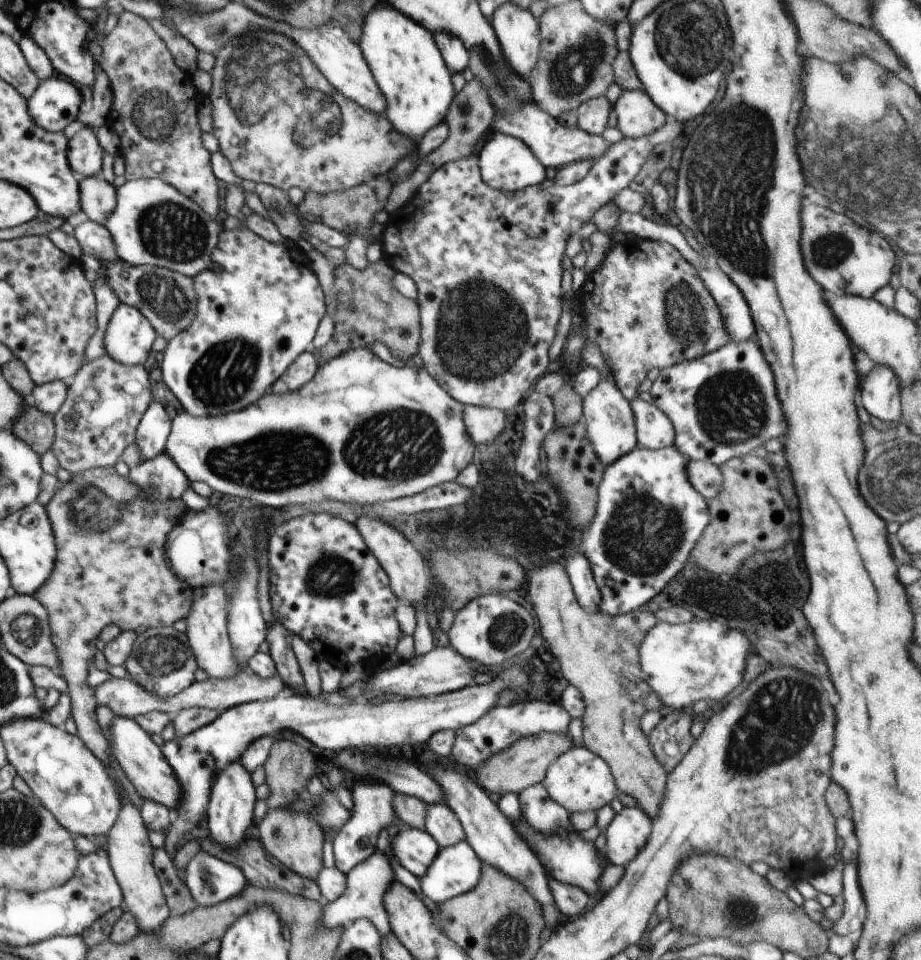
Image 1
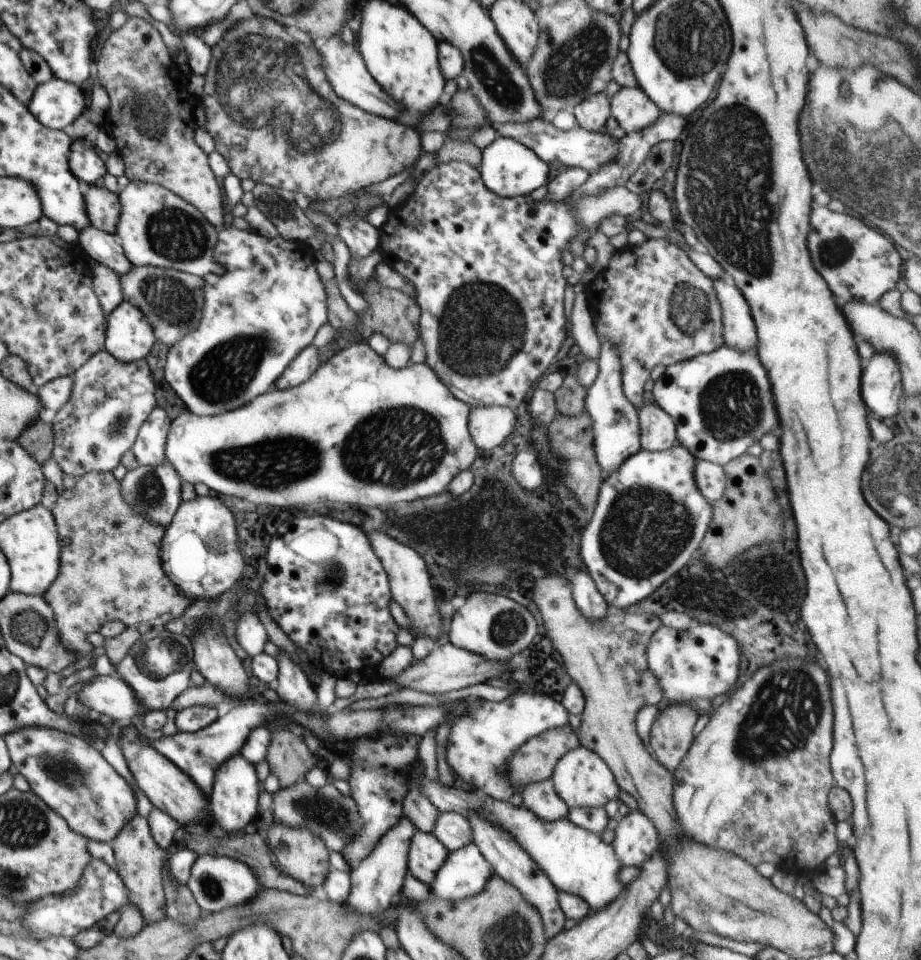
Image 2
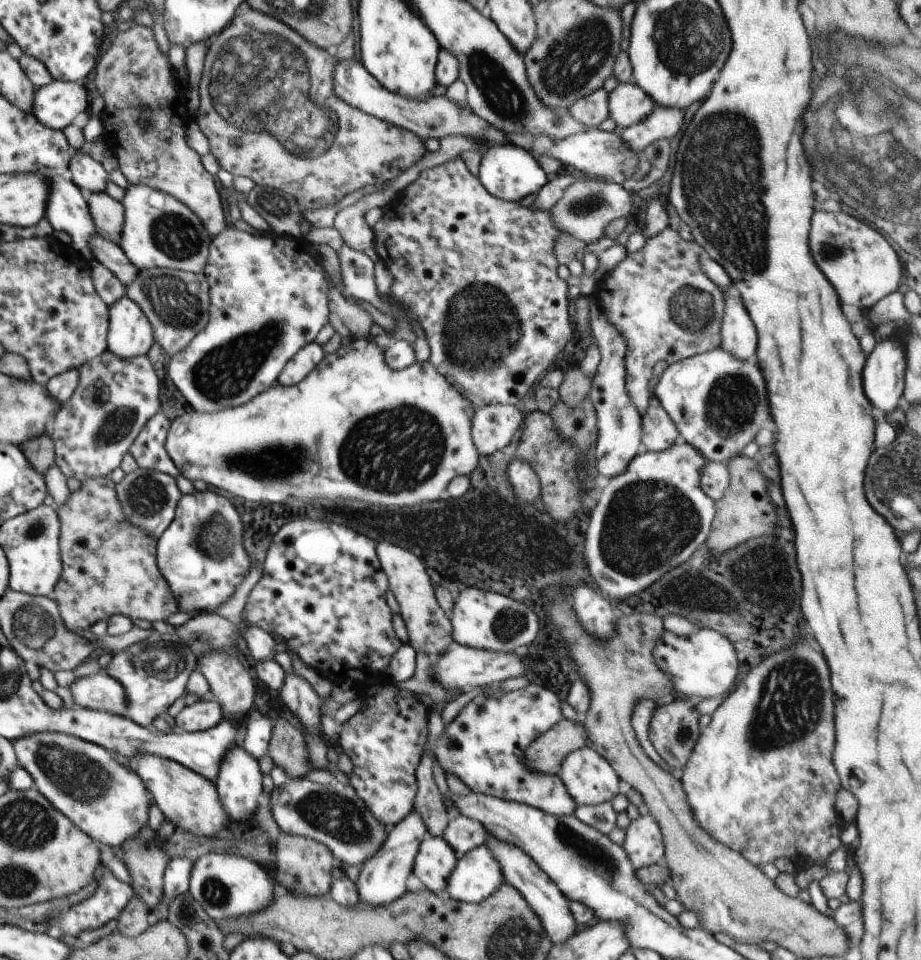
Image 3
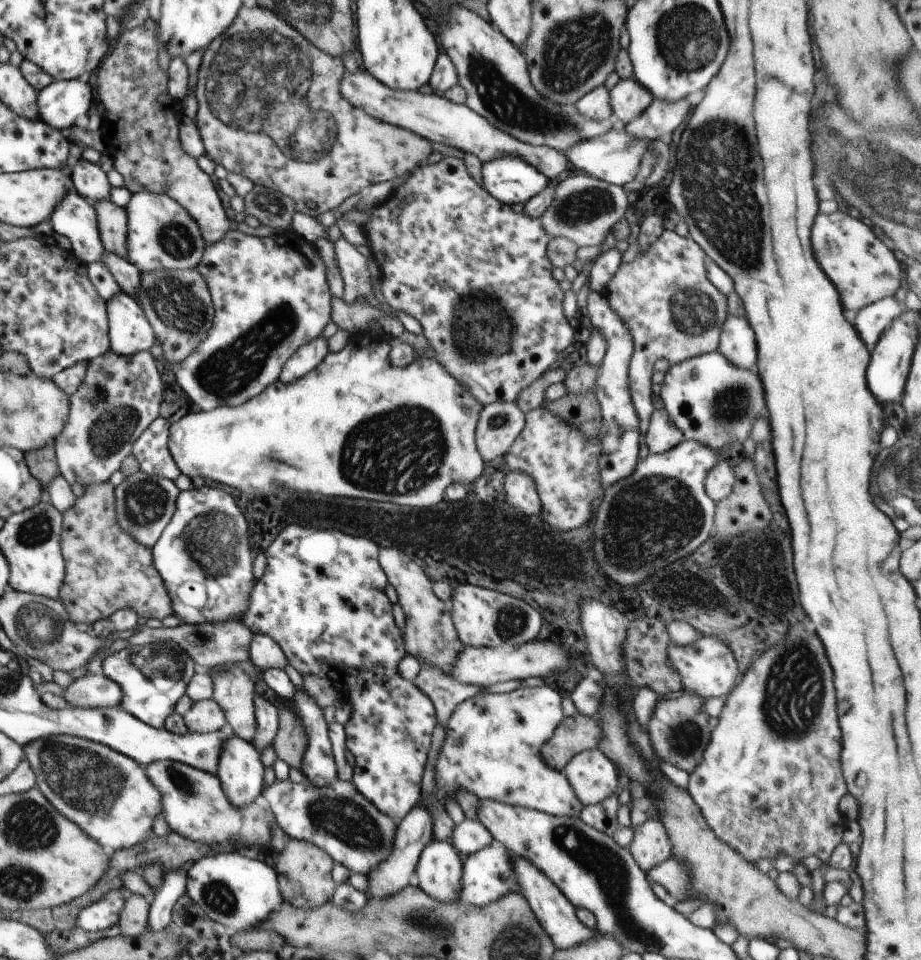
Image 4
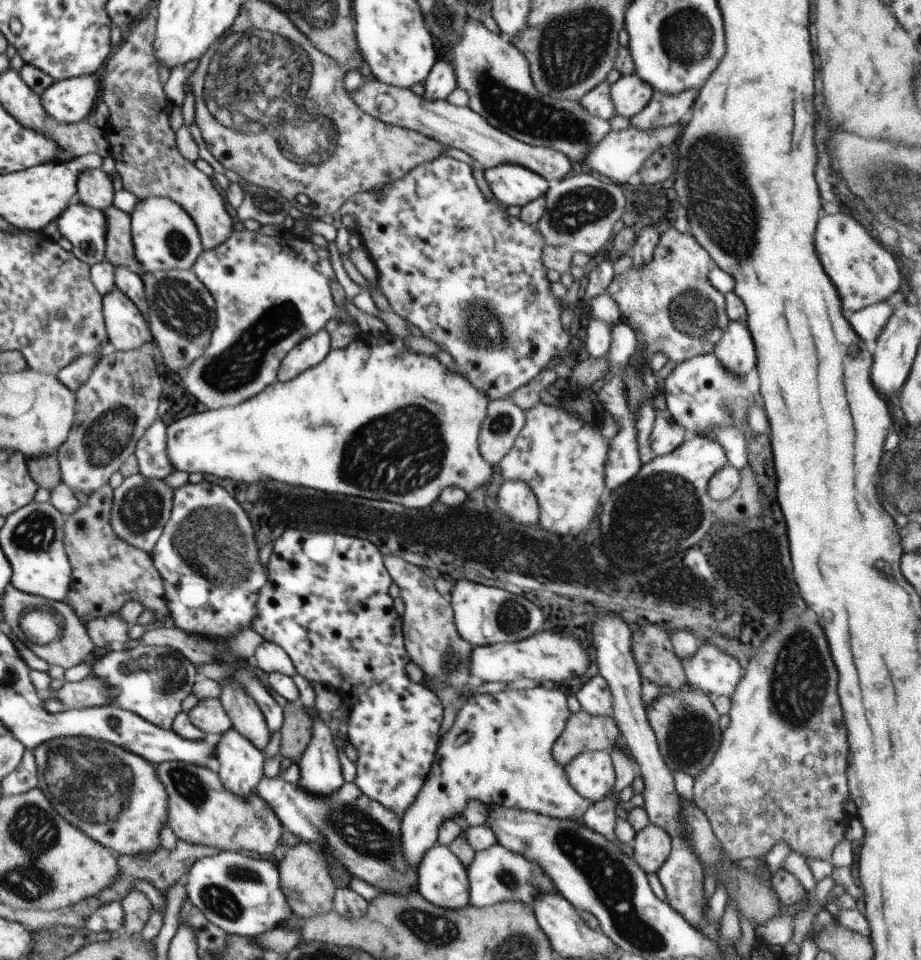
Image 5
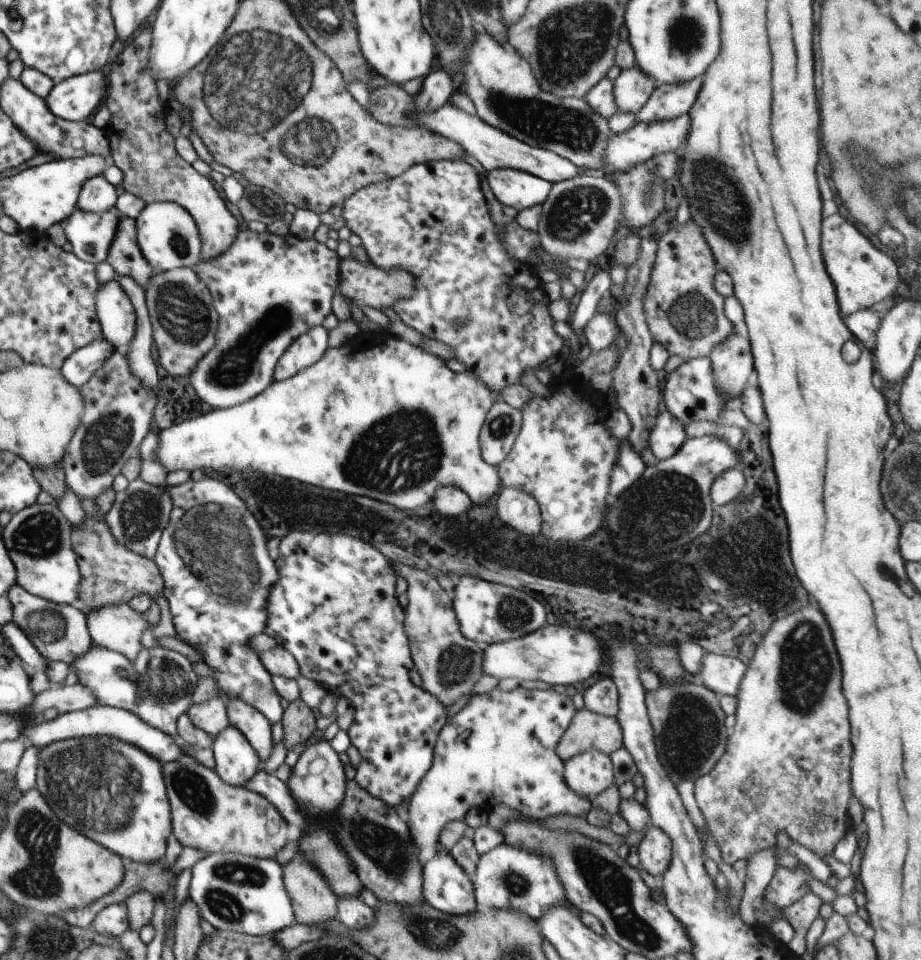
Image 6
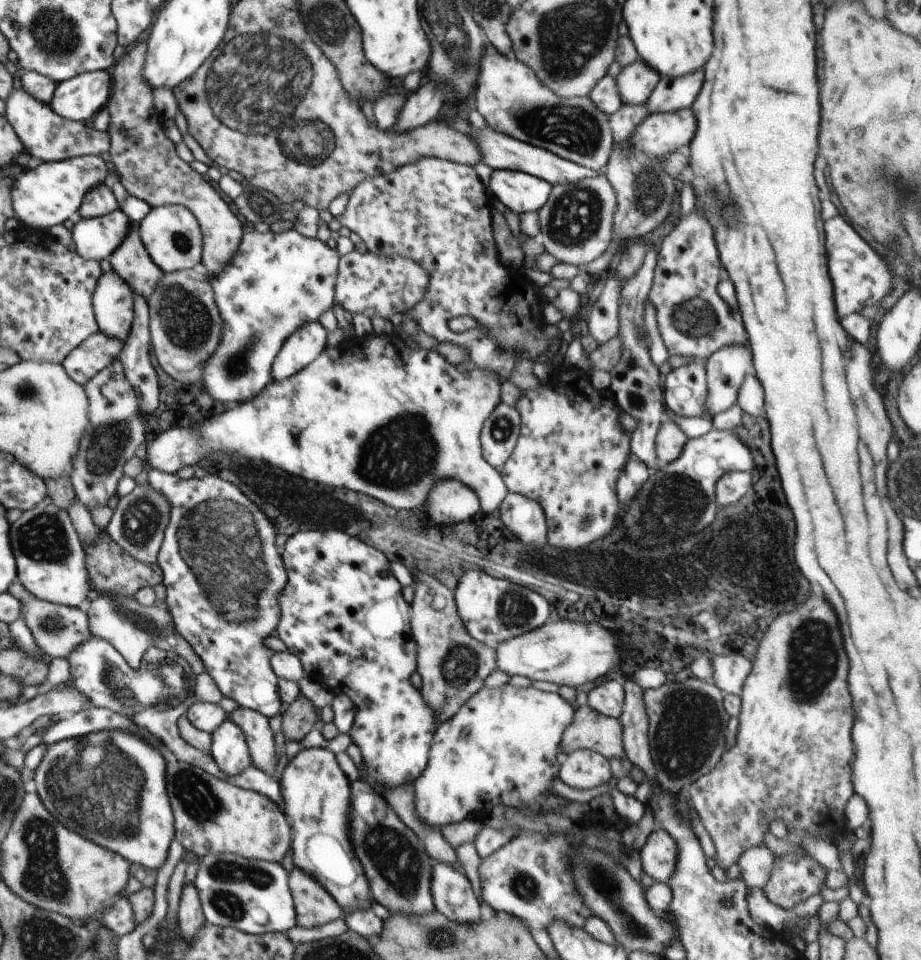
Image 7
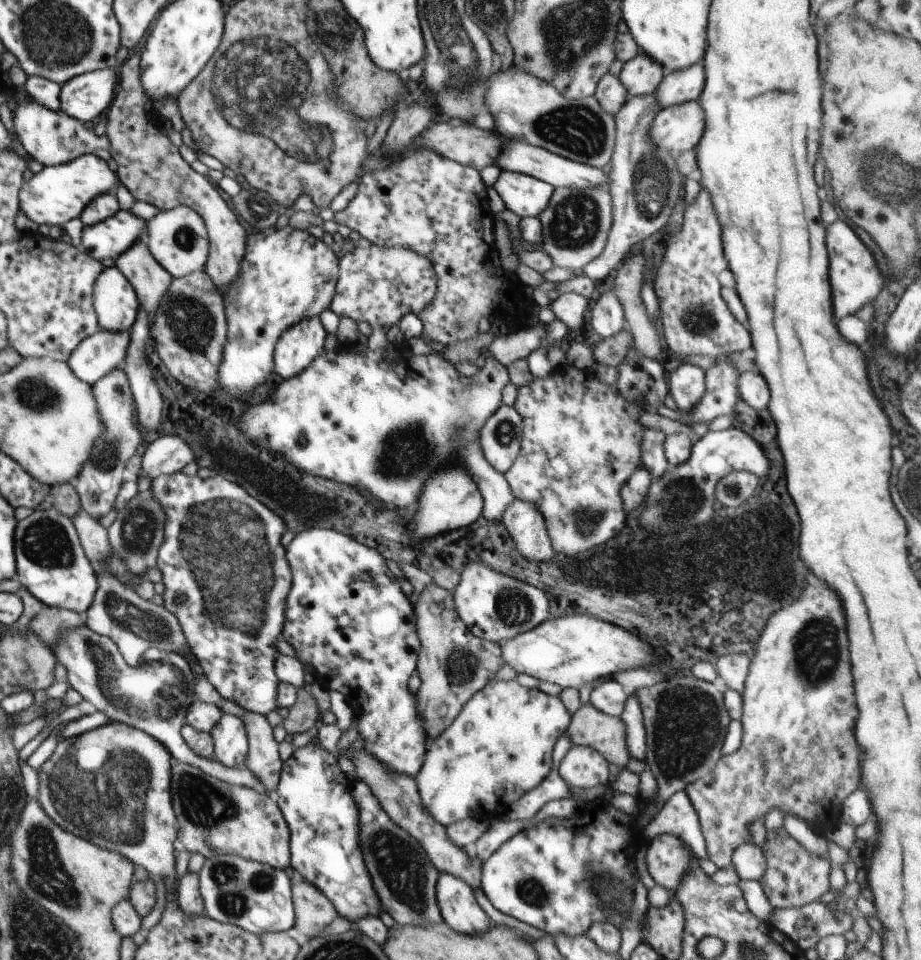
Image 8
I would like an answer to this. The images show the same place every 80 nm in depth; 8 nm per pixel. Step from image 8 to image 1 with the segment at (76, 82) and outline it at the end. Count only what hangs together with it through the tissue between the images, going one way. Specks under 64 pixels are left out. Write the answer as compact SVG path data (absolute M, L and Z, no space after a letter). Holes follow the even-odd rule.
M62 76L50 77L40 81L27 100L27 109L35 125L57 133L77 120L82 101L80 91L70 80Z

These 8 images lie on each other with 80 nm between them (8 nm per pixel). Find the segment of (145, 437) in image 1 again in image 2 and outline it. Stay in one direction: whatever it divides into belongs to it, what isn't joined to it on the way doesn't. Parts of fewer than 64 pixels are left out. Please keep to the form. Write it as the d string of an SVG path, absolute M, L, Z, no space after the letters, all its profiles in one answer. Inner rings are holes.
M162 407L156 408L144 421L131 451L139 465L159 466L165 462L165 443L171 427L171 420Z

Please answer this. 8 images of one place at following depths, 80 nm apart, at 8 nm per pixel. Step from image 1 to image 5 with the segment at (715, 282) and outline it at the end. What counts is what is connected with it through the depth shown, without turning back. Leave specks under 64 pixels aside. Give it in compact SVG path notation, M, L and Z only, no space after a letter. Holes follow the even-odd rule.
M730 321L713 353L731 373L745 377L756 366L754 344L750 332L739 322Z

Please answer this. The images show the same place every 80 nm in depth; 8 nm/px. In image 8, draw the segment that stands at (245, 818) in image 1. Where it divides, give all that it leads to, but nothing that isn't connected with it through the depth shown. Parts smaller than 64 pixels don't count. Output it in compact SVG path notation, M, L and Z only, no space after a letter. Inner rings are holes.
M223 713L209 732L214 745L214 758L224 766L242 768L248 752L247 732L243 720Z

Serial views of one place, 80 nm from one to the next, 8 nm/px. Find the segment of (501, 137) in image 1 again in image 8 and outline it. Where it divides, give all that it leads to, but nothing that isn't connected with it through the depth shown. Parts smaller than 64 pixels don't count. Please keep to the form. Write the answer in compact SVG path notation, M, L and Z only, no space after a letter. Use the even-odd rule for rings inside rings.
M502 170L493 184L505 208L520 218L538 217L549 206L555 187L536 177Z

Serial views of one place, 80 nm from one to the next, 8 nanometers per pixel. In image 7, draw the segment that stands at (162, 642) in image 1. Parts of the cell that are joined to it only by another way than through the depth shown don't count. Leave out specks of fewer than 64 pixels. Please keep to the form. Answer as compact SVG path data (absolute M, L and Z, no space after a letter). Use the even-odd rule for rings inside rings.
M92 635L81 645L75 646L66 660L69 662L71 680L75 688L84 693L94 707L104 707L121 715L129 714L140 729L157 737L165 751L172 753L178 760L200 767L208 774L240 788L259 792L283 808L278 779L258 770L254 765L236 776L224 775L211 753L196 750L180 736L178 719L197 701L194 696L196 675L191 671L186 659L175 650L165 651L152 646L145 652L141 666L134 670L107 640Z

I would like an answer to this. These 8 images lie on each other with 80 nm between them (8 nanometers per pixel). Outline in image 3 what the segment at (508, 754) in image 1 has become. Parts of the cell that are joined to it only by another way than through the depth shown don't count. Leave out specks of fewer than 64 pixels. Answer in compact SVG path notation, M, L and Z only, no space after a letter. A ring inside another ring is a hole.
M562 719L560 723L550 728L549 732L544 732L538 736L528 748L526 748L525 762L530 770L534 770L536 774L548 774L548 776L559 775L562 762L572 752L587 747L586 730L582 719L572 722L572 720Z

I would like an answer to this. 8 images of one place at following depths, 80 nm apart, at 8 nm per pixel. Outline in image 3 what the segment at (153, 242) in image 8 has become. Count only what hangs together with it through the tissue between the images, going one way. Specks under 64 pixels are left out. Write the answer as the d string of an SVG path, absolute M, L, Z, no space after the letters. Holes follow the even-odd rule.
M132 184L126 189L121 204L124 206L124 224L120 247L136 269L166 268L194 274L204 272L212 236L186 204L166 192L142 184Z

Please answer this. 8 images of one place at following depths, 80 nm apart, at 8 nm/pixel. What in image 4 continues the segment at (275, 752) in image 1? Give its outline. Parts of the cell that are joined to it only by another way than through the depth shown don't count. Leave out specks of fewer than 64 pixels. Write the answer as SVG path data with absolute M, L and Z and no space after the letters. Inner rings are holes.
M282 706L279 709L279 729L272 746L277 758L284 760L291 767L300 770L307 747L307 734L294 708Z

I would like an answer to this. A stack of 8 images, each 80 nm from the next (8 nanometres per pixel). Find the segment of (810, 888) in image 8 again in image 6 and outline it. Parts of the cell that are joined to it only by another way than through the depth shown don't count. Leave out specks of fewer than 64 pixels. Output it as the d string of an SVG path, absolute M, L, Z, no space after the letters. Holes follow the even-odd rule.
M804 864L794 868L778 866L764 891L764 899L776 907L786 908L809 891L810 879L810 869Z

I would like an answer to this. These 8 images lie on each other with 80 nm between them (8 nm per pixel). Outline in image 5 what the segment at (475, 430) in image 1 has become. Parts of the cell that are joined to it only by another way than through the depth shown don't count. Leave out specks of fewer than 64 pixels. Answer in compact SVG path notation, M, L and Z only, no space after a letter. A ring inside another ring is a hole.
M496 399L489 402L479 432L479 451L492 467L510 452L525 425L525 411L517 401Z

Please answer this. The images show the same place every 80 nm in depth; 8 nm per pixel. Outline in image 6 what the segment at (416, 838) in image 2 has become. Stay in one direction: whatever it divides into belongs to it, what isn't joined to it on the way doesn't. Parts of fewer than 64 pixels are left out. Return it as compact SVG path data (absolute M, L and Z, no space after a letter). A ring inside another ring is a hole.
M438 852L423 866L426 903L447 915L476 912L473 883L448 852Z

